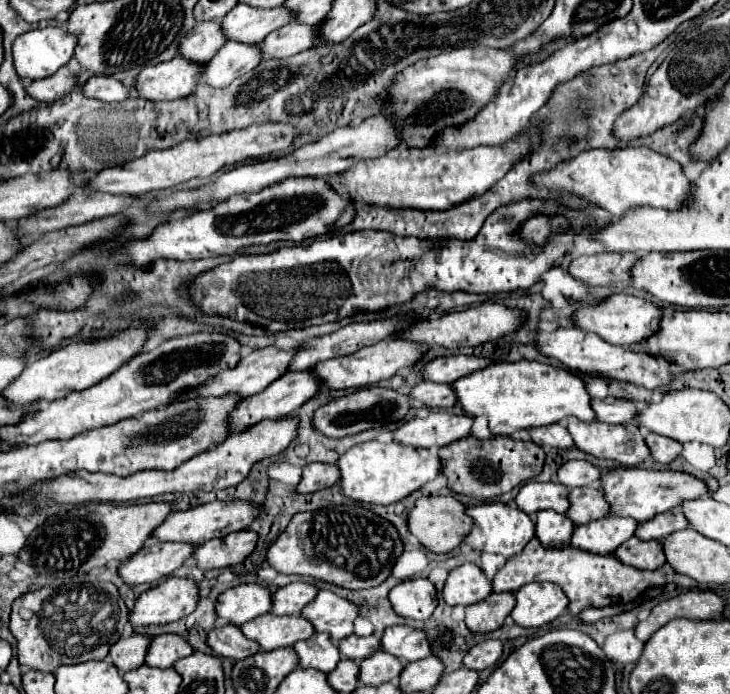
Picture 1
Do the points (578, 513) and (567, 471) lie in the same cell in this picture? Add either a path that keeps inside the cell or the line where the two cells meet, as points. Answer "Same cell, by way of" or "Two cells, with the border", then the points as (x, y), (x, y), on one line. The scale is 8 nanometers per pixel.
Two cells, with the border (570, 490), (577, 487), (586, 487), (599, 484)

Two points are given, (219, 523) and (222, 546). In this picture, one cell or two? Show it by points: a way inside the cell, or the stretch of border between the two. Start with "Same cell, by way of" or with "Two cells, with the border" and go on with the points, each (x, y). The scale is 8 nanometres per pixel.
Two cells, with the border (196, 546), (202, 545), (207, 541), (213, 540), (214, 538), (226, 537), (229, 533), (234, 533), (249, 528)

